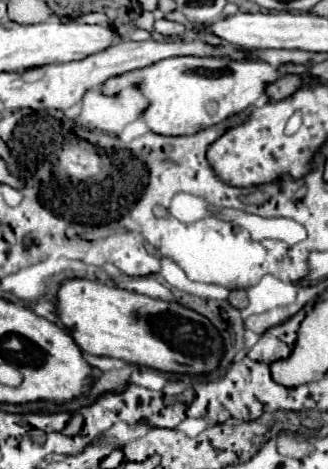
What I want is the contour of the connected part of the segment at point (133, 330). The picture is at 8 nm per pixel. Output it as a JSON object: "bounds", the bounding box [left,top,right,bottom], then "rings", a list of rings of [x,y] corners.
{"bounds":[55,279,225,375],"rings":[[[65,279],[59,285],[55,315],[59,323],[69,331],[69,335],[73,337],[73,341],[79,345],[81,351],[91,353],[91,355],[123,359],[127,363],[145,365],[157,371],[191,373],[191,375],[209,373],[217,369],[223,357],[223,351],[225,351],[219,331],[203,315],[195,313],[193,309],[187,309],[179,303],[155,299],[149,295],[139,295],[127,289],[109,287],[97,281],[89,281],[89,279]]]}

